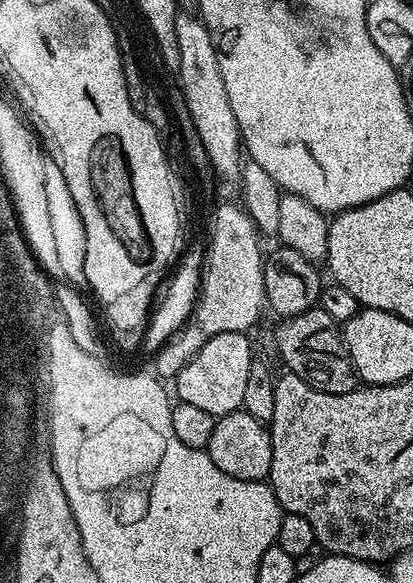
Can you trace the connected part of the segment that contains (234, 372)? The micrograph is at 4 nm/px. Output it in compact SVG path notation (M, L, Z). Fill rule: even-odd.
M225 333L208 339L208 343L200 347L188 367L178 373L177 400L200 407L215 419L241 409L244 403L244 386L248 384L248 371L256 360L256 353L250 350L248 338L246 333Z

